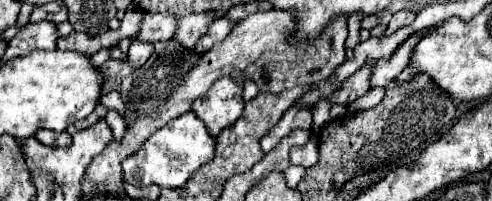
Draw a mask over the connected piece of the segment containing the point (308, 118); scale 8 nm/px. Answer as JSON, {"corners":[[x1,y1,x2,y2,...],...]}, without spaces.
{"corners":[[290,107,282,119,274,125,274,129,270,129,270,133,260,141,260,147,262,147,262,153,270,153,278,141,282,137,286,137,290,131,294,129,310,129,312,127,312,111,310,107,306,109,296,109,296,107]]}

